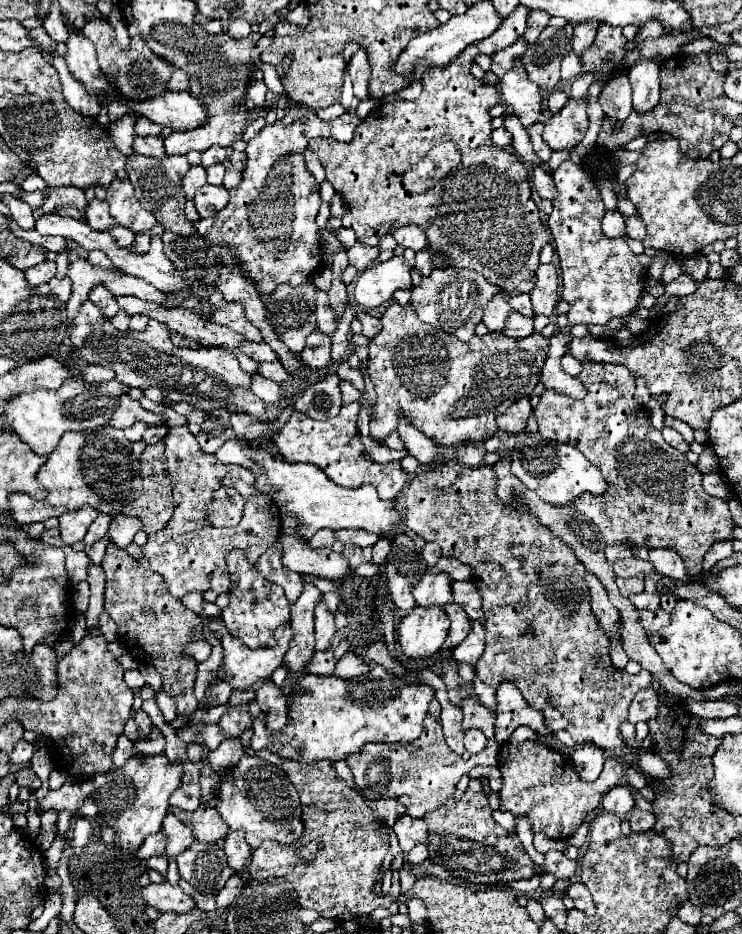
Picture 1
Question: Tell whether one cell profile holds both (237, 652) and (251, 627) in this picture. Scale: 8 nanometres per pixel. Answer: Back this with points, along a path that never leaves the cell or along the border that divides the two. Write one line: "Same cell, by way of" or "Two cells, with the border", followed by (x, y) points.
Two cells, with the border (223, 620), (233, 637), (239, 638), (240, 642), (253, 649), (273, 648), (277, 644), (275, 633), (279, 629), (289, 627)

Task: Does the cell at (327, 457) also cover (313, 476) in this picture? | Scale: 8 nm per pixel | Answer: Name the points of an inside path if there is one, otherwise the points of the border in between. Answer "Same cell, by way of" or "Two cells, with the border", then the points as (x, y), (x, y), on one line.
Two cells, with the border (275, 454), (290, 464), (315, 464), (322, 468), (326, 476), (336, 484), (355, 488), (363, 483), (370, 483), (381, 494)

